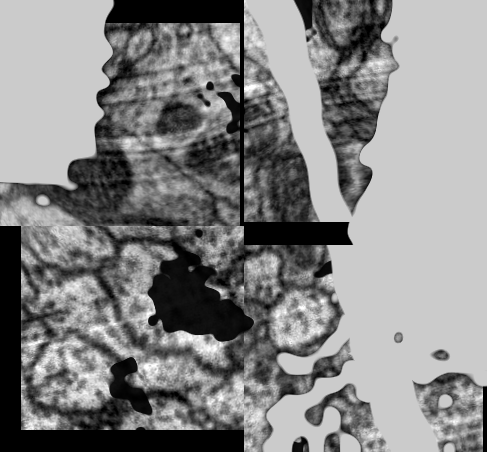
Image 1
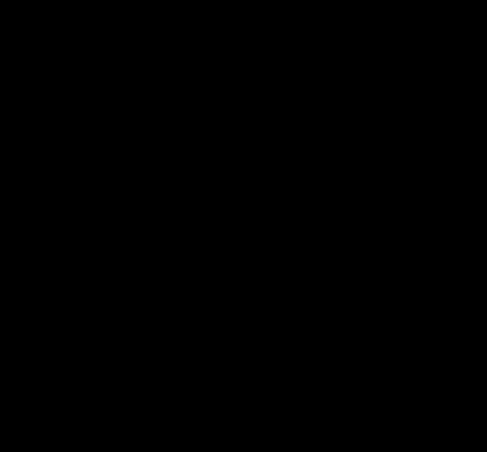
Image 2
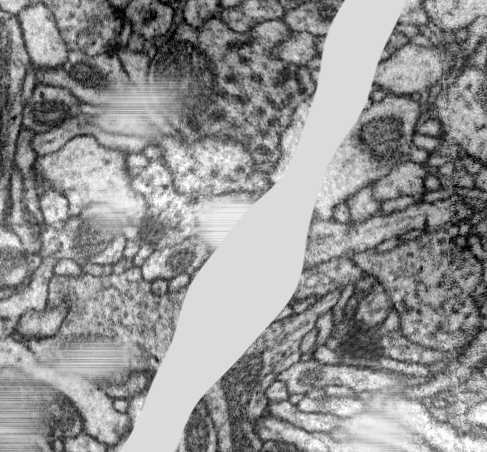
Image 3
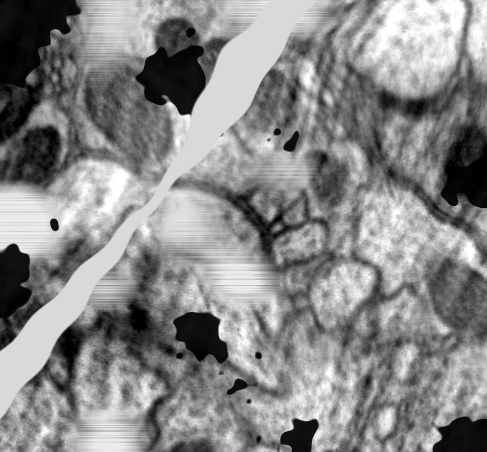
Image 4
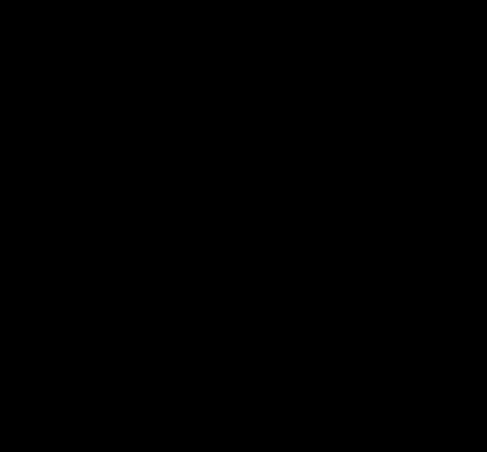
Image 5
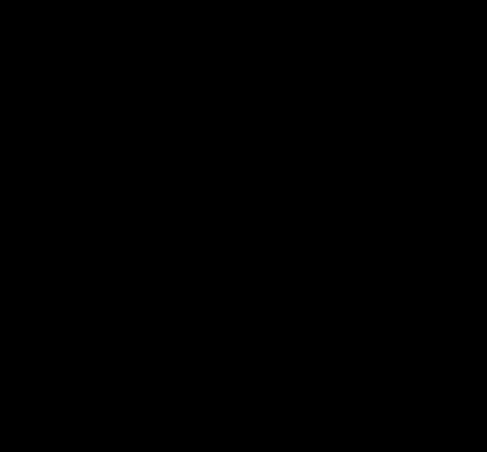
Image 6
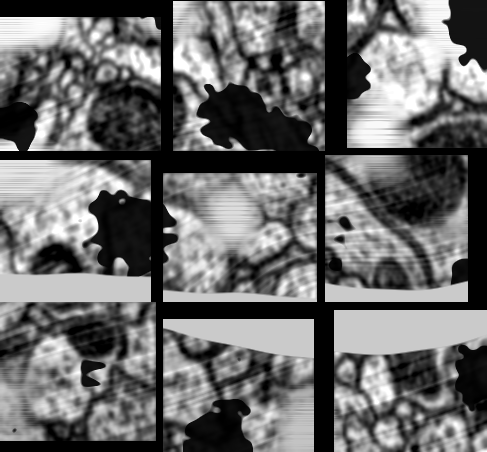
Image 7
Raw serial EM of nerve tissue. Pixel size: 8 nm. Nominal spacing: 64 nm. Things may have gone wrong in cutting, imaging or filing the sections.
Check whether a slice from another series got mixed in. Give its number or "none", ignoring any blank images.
3

